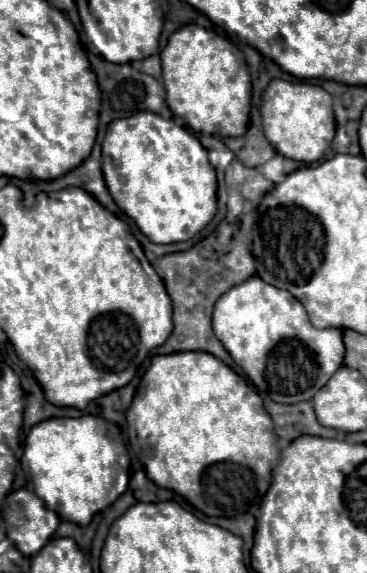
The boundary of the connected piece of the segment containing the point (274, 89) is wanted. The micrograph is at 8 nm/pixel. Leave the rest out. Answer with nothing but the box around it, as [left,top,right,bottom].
[261,79,341,163]

